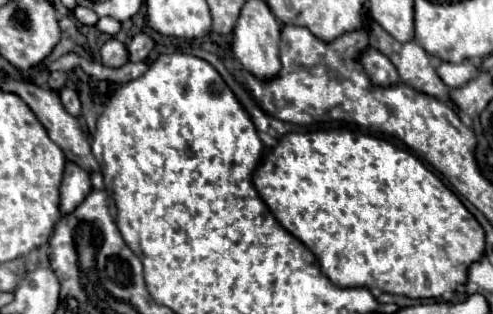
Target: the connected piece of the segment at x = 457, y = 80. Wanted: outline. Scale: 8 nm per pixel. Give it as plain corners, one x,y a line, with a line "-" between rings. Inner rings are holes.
469,61
463,63
441,63
441,67
437,69
439,77
443,79
443,83
447,87
461,87
465,85
469,79
473,79
477,75
477,67
471,65

